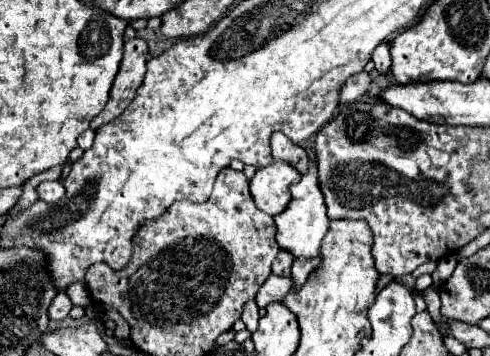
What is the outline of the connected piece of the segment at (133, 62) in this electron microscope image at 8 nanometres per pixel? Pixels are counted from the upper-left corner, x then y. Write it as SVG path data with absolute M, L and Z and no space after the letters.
M131 38L125 42L125 54L121 60L119 74L111 88L111 98L109 98L105 110L101 114L97 114L97 118L93 118L93 122L91 122L93 130L97 130L99 126L103 126L103 124L111 122L113 118L117 118L119 114L123 114L123 110L135 98L135 92L143 82L143 76L147 70L145 68L147 60L149 60L149 46L143 38Z

